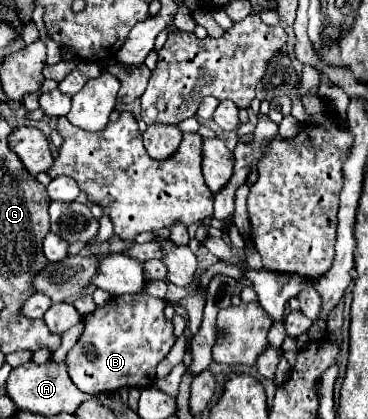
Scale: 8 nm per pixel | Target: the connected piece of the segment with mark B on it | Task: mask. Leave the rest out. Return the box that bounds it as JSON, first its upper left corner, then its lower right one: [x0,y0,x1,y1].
[66,293,176,393]

